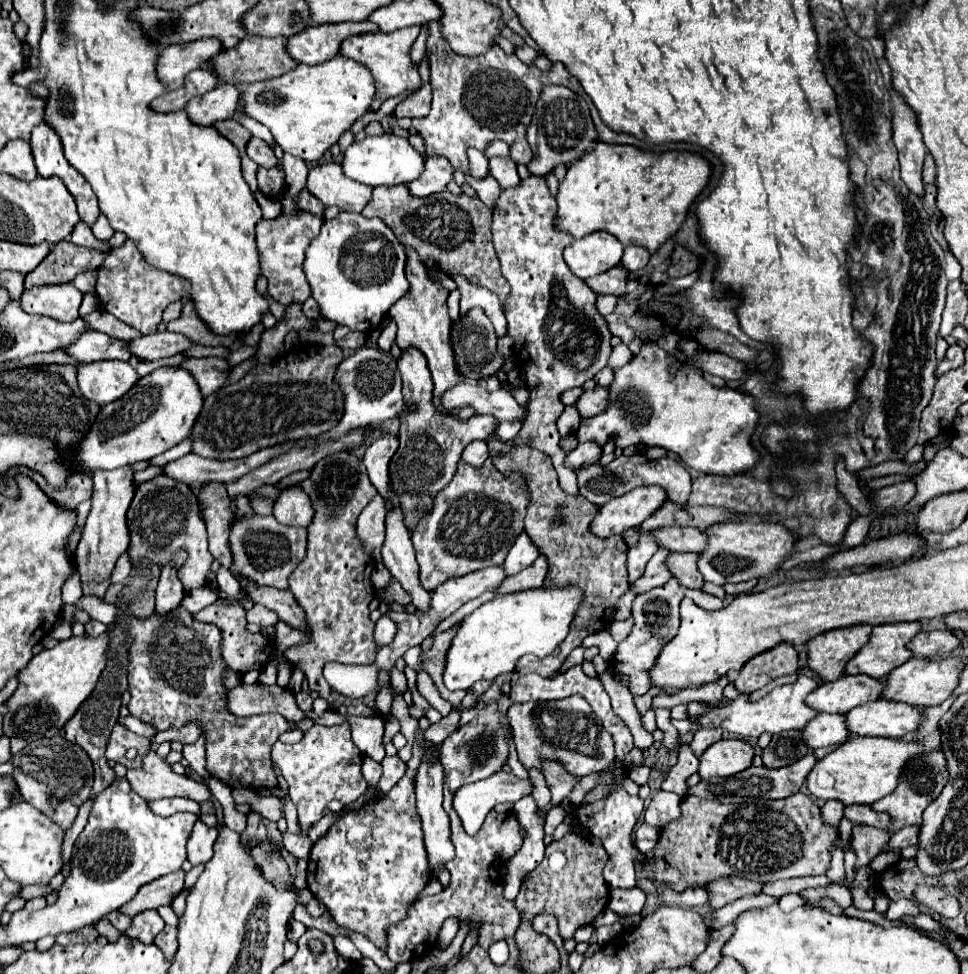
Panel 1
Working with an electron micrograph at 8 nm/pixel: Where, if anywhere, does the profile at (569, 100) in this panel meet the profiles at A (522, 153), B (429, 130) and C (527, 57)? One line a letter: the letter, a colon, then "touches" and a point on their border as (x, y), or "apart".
A: touches (531, 151)
B: touches (534, 111)
C: apart

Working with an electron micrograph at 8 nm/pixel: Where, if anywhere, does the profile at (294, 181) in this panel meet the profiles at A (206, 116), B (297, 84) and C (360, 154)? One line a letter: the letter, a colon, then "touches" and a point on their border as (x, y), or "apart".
A: apart
B: touches (295, 156)
C: apart

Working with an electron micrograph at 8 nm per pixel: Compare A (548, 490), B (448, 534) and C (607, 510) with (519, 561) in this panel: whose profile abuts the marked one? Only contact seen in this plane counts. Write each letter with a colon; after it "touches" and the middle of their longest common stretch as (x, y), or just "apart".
A: touches (533, 542)
B: touches (511, 546)
C: apart

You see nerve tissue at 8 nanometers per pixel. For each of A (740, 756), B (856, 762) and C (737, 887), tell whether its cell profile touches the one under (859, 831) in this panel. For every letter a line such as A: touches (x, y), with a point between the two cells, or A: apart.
A: apart
B: apart
C: apart

